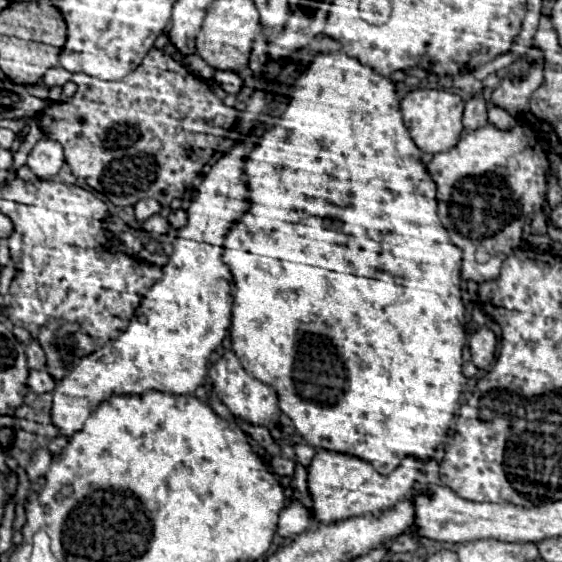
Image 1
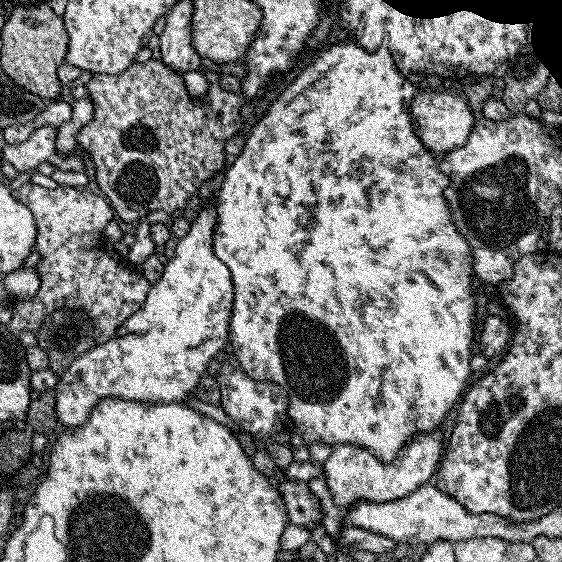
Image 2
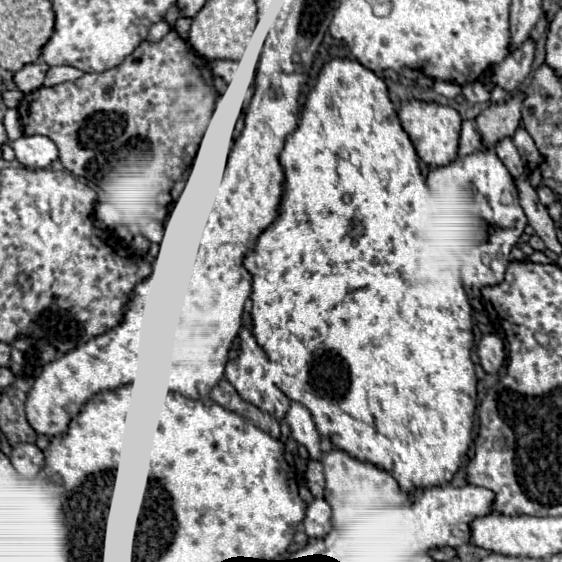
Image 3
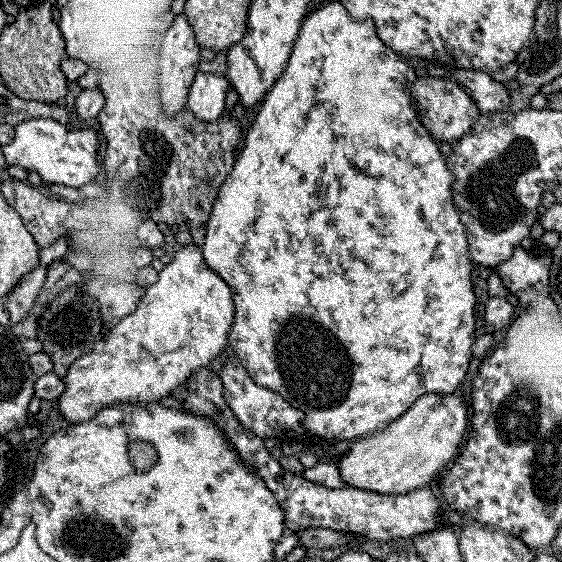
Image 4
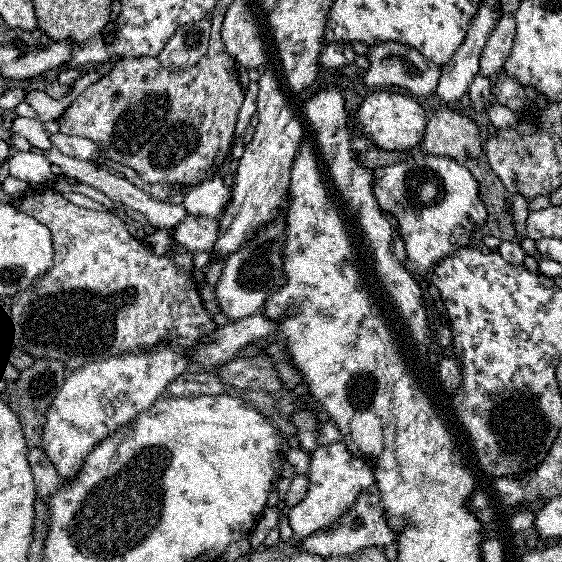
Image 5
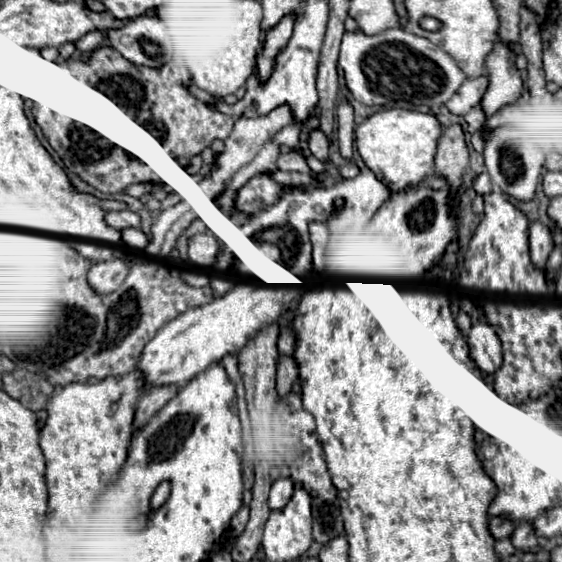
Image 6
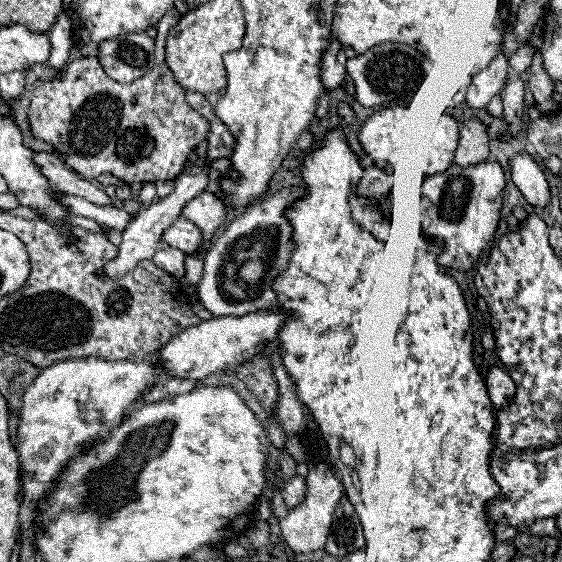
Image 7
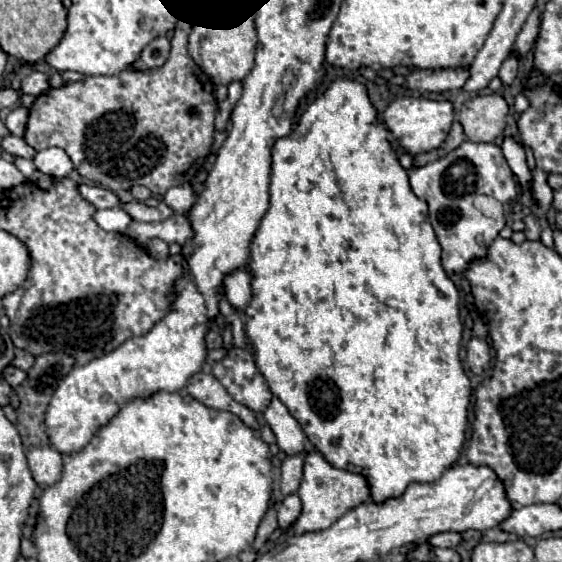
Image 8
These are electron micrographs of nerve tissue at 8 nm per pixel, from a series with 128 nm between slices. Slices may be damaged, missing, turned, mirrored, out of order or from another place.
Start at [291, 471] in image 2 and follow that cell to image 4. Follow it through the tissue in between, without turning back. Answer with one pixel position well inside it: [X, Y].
[325, 474]

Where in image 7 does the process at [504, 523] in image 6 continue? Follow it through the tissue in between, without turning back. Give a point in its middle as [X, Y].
[503, 533]

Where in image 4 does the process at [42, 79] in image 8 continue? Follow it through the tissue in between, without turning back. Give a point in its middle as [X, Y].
[72, 70]

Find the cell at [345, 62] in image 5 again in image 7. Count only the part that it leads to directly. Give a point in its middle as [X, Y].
[334, 66]

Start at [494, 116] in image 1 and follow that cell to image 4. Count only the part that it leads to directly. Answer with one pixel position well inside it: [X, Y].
[491, 96]

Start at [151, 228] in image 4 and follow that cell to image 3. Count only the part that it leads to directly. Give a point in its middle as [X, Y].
[152, 230]

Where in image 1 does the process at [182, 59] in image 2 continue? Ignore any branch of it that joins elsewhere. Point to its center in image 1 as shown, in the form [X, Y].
[189, 13]

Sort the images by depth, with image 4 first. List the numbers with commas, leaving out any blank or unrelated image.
4, 2, 1, 3, 8, 5, 7, 6

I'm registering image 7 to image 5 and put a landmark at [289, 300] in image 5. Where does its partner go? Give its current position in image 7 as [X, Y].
[271, 316]

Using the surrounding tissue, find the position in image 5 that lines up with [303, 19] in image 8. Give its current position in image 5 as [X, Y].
[284, 13]

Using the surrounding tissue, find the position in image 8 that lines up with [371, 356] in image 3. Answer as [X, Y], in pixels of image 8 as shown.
[368, 367]

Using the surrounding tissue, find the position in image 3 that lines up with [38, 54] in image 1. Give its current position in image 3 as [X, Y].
[25, 48]

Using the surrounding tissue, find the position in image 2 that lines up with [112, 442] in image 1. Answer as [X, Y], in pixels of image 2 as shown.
[111, 442]

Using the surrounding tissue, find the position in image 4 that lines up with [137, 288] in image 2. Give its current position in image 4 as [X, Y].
[133, 289]

